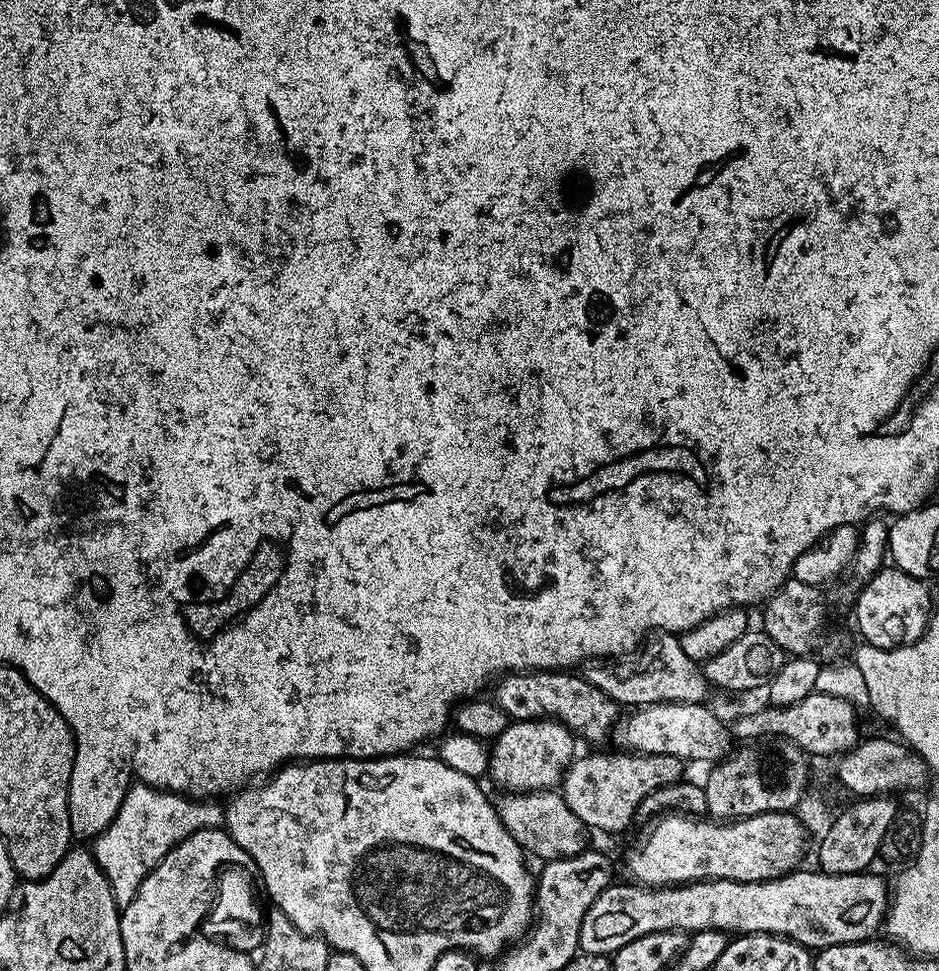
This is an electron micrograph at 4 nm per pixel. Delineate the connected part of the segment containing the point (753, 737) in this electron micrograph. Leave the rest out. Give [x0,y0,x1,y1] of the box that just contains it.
[730,691,862,758]

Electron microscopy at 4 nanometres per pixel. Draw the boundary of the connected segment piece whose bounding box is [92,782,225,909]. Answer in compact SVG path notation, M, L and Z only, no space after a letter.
M133 783L110 826L95 837L92 842L94 844L94 846L92 845L93 856L98 861L99 868L103 870L107 881L110 882L111 893L114 894L118 908L123 909L134 900L145 878L178 842L184 841L190 834L196 833L198 829L223 827L225 822L224 808L222 804L218 804L220 803L214 800L199 800L181 793L163 792L148 784Z

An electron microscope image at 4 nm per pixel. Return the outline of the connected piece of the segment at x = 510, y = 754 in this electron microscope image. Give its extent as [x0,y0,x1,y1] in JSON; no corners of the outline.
[487,720,577,793]

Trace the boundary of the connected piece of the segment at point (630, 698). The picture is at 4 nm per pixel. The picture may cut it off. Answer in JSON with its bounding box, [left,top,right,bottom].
[586,634,710,706]

